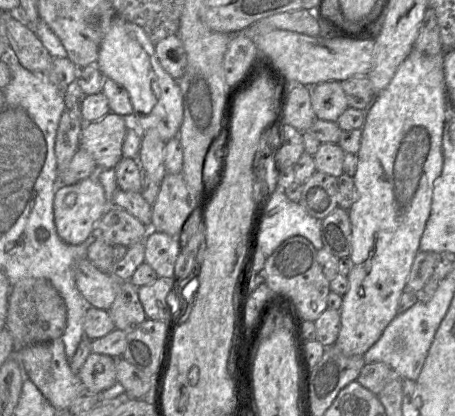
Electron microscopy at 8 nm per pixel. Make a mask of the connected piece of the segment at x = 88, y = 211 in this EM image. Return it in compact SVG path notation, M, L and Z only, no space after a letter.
M96 176L86 178L72 185L56 188L53 212L59 237L67 244L80 245L92 234L94 227L109 208L104 188Z

